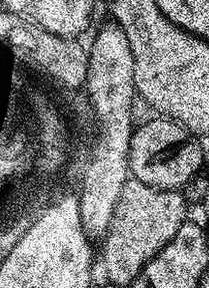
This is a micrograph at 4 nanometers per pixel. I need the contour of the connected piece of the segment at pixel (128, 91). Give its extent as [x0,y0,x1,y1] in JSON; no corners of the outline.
[79,22,137,242]

